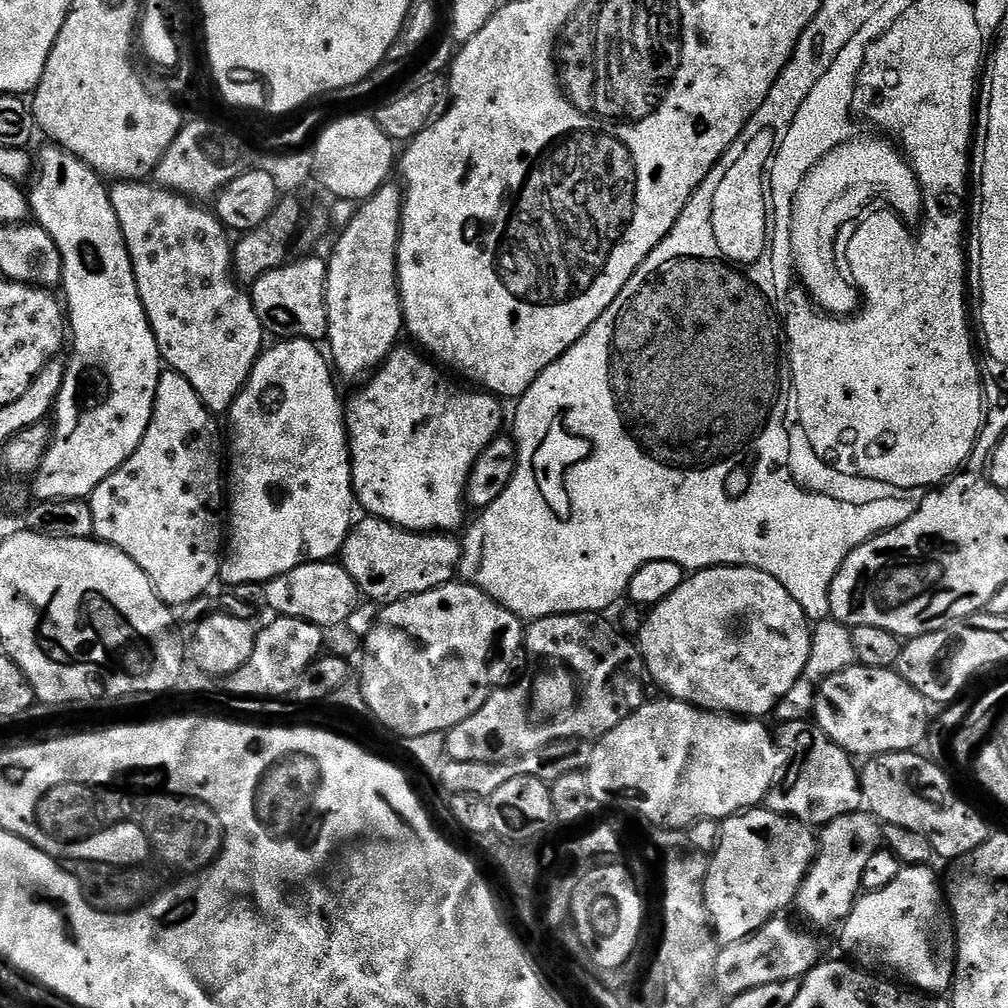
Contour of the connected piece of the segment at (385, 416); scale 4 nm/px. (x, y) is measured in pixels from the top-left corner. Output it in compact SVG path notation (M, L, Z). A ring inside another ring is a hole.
M403 346L393 348L384 363L371 373L370 379L367 381L369 384L365 388L358 389L349 400L347 397L344 423L348 425L348 448L352 451L352 491L359 507L361 504L367 515L390 520L393 524L397 524L399 528L410 528L414 532L456 530L452 528L458 527L464 520L468 476L472 472L478 454L482 454L482 450L486 450L486 446L494 437L501 435L503 428L500 427L504 424L504 412L500 409L501 401L491 392L483 390L471 392L468 388L459 388L458 385L451 384L443 376L445 373L431 359L425 358L415 347L412 348L403 348Z

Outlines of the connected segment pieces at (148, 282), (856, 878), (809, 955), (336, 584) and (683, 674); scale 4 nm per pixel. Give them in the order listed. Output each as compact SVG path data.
M144 178L122 180L113 183L110 191L112 193L114 214L118 214L118 226L122 226L122 234L126 238L126 246L134 266L134 278L138 282L138 294L142 298L142 306L146 310L148 321L154 330L154 338L158 342L160 359L171 371L182 374L182 378L186 378L186 382L190 382L190 386L194 386L198 398L202 398L202 402L208 407L209 412L213 414L227 413L233 402L238 398L238 394L244 388L245 382L250 378L252 368L256 365L256 359L259 358L262 349L265 347L266 341L264 339L266 339L266 333L264 327L254 310L251 295L245 291L241 281L234 275L232 267L234 244L231 239L228 241L230 232L229 229L225 228L224 223L220 221L220 217L216 215L215 211L208 209L207 212L204 206L201 206L195 199L189 198L179 190L173 190L171 187L159 182L148 183L152 182Z
M857 810L855 812L848 813L848 815L846 816L839 816L838 818L834 818L830 823L823 825L823 827L819 829L820 845L818 845L817 848L815 845L814 855L811 857L810 863L807 865L806 871L794 893L794 904L796 900L796 908L798 911L800 911L801 918L804 919L806 923L813 924L813 926L812 925L808 925L808 926L811 926L813 929L828 928L831 926L832 923L835 922L835 920L837 923L837 922L843 921L844 917L847 916L848 911L850 911L853 904L855 904L858 899L858 893L861 891L861 886L860 886L860 875L861 874L858 872L858 864L857 862L855 862L856 853L859 852L860 849L862 848L862 842L860 842L860 839L862 839L863 836L874 835L876 832L876 828L878 832L878 821L876 817L872 815L871 812L867 810Z
M770 919L747 940L723 945L717 951L716 961L712 963L712 982L721 997L731 998L770 982L800 980L821 963L820 944L811 936L813 933L799 932L790 921L784 919Z
M327 559L298 564L289 572L281 572L263 585L262 600L276 611L273 613L277 617L294 616L327 630L348 623L348 619L361 607L362 593L343 564Z
M719 567L693 571L670 598L658 602L649 612L640 628L638 656L651 683L653 680L671 699L717 714L764 718L805 675L812 649L810 621L783 586L758 569Z

